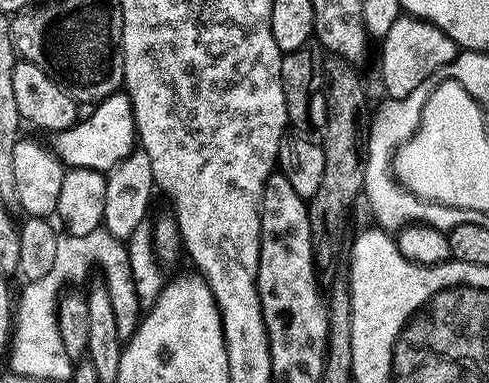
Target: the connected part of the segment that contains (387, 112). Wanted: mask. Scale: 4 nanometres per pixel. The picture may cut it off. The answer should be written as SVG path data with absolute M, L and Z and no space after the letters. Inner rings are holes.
M431 80L421 82L405 98L384 99L384 104L375 112L375 121L371 124L371 133L365 136L365 155L363 156L362 199L367 199L371 207L371 216L378 227L388 233L398 233L408 224L424 224L448 233L453 226L461 226L473 219L472 213L465 208L454 208L448 204L435 204L432 200L423 200L409 192L395 176L395 151L401 147L417 130L425 102L429 98L433 84Z

